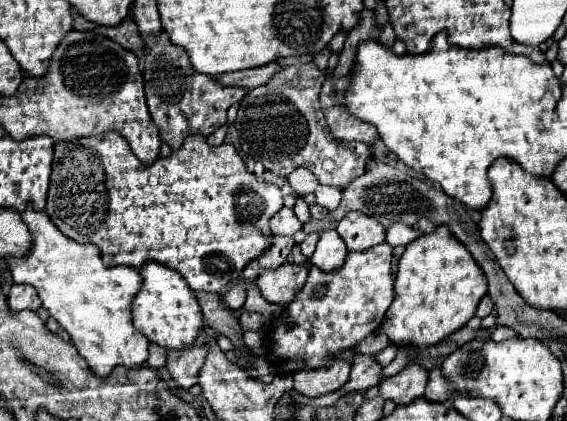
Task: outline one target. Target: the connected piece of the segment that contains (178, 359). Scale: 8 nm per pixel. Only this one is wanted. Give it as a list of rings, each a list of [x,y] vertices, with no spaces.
[[[197,344],[191,350],[183,352],[169,352],[167,356],[167,370],[171,372],[171,378],[181,386],[181,388],[191,388],[197,382],[199,370],[205,364],[209,346],[207,344]]]

